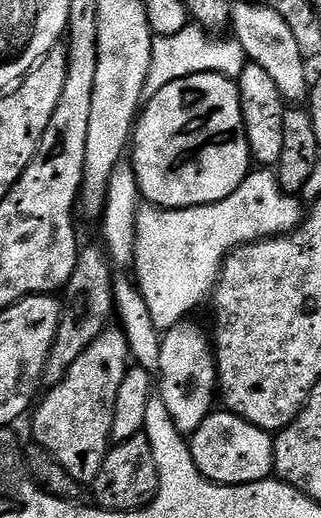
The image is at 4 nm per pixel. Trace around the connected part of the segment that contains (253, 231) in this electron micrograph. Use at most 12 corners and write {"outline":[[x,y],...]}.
{"outline":[[253,170],[219,202],[138,207],[131,268],[157,329],[302,201]]}

